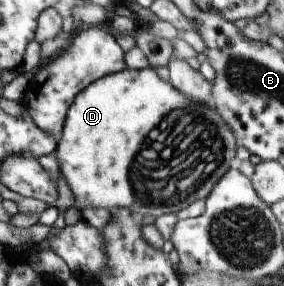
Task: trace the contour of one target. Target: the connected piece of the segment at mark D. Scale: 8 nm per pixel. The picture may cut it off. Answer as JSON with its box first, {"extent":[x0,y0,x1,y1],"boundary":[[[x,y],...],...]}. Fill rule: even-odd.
{"extent":[56,69,238,217],"boundary":[[[128,69],[107,75],[83,89],[68,110],[62,137],[57,140],[56,156],[62,174],[82,210],[87,207],[116,210],[128,208],[140,217],[177,213],[194,200],[206,200],[215,185],[238,162],[237,141],[230,126],[210,104],[186,98],[154,69]],[[186,120],[194,130],[186,136]]]}

